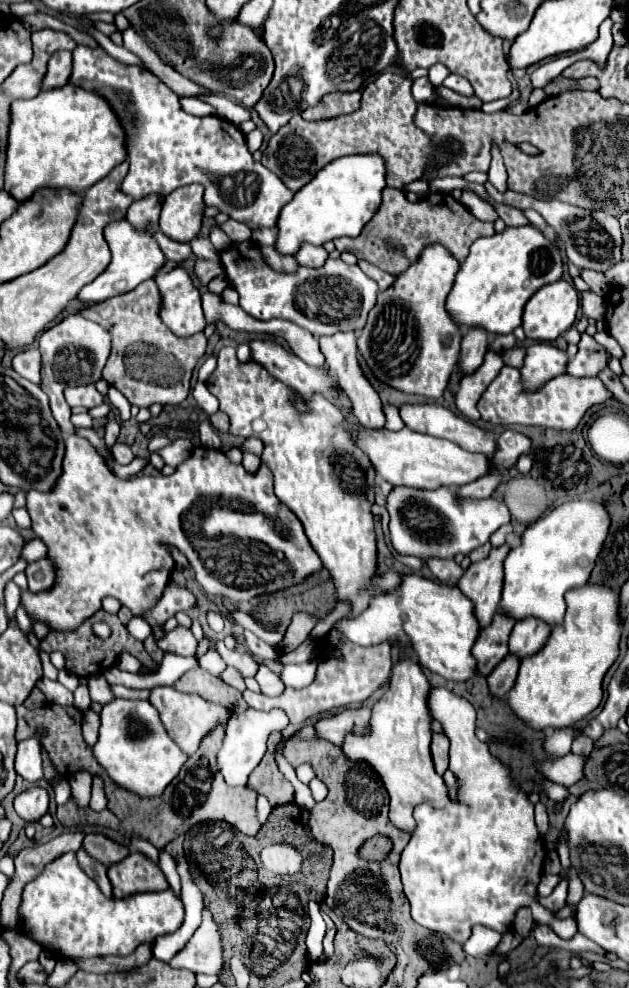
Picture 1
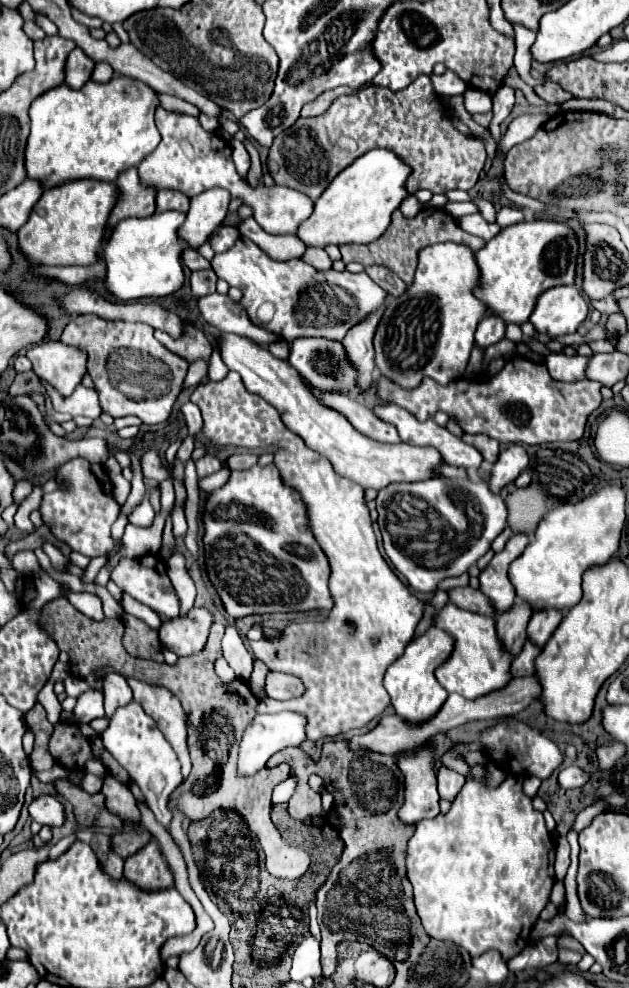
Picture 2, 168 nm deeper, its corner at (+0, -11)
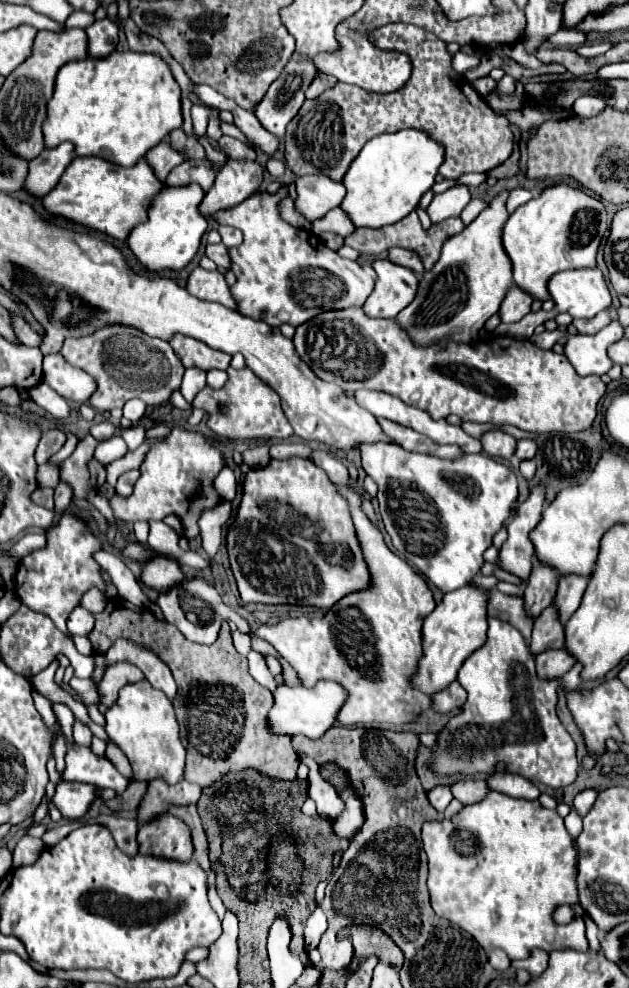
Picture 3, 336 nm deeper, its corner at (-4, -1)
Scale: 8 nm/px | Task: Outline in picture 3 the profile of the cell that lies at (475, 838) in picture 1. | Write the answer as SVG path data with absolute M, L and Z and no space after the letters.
M491 791L481 803L475 805L467 805L463 807L463 811L459 815L455 815L453 819L441 819L441 821L429 821L423 825L423 847L425 853L429 857L429 893L431 893L431 905L435 909L435 913L439 917L445 917L449 921L453 921L455 925L459 925L461 929L465 929L467 933L471 933L479 945L483 945L485 951L493 951L493 949L501 949L509 955L509 959L525 959L529 957L529 953L533 949L543 949L547 953L555 951L555 949L579 949L579 951L587 951L587 937L583 931L583 921L573 921L569 925L557 925L553 921L553 911L559 905L575 905L579 903L577 897L577 849L575 849L575 841L573 837L567 833L563 819L559 817L557 811L545 809L539 801L527 801L527 799L515 799L509 795L503 795L499 791Z

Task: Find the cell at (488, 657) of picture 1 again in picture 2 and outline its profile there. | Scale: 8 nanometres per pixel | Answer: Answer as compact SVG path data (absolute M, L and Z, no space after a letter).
M515 601L515 605L509 611L497 615L497 619L495 619L497 635L507 653L517 655L521 651L523 643L527 641L525 627L527 627L531 615L533 615L533 611L523 601Z

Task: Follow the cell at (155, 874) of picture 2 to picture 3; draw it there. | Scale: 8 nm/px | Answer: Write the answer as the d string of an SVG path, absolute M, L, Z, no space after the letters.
M161 813L139 827L139 853L159 855L175 861L193 857L193 841L189 827L171 813Z

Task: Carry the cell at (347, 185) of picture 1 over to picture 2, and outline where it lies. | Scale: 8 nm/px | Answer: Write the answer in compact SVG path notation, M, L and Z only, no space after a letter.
M373 149L369 155L361 155L355 163L345 167L313 201L313 215L301 223L297 237L307 247L327 247L345 243L371 243L379 239L391 223L391 213L407 197L405 179L409 177L409 167L399 161L399 157L385 149Z

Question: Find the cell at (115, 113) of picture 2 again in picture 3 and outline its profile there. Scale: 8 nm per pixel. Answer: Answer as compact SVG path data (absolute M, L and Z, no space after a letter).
M113 51L107 57L85 57L77 61L69 61L61 67L55 93L49 101L49 113L43 125L45 147L57 147L61 141L75 143L75 153L79 157L97 155L111 163L131 167L143 157L153 145L159 145L165 135L183 125L181 115L181 89L161 55L153 53L135 53Z

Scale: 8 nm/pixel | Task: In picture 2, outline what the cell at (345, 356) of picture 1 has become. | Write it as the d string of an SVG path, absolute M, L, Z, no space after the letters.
M385 305L381 309L377 309L375 313L371 313L365 321L357 323L353 327L353 331L349 331L345 335L345 339L341 341L345 347L345 355L349 359L349 363L353 363L353 369L357 371L357 393L365 393L371 387L371 373L375 369L373 365L373 333L375 327L381 319L381 311L385 309Z

